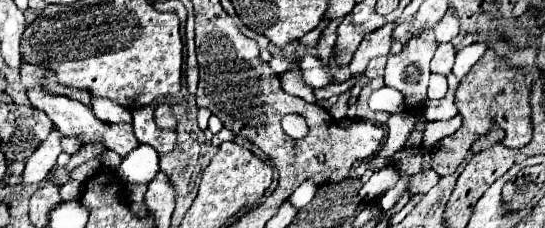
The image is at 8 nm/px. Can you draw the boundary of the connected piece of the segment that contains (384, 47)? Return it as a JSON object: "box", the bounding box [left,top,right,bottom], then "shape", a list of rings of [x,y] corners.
{"box":[348,22,396,74],"shape":[[[394,22],[390,24],[384,24],[382,28],[370,32],[362,44],[358,46],[352,62],[348,64],[350,72],[356,74],[356,72],[364,72],[368,62],[372,60],[372,56],[388,56],[390,54],[390,48],[392,48],[392,30],[396,28]]]}

